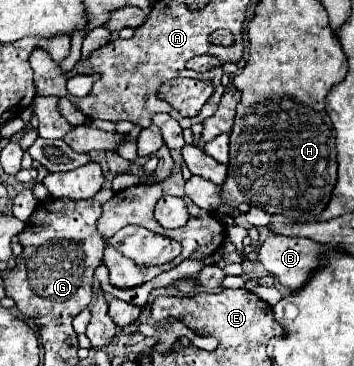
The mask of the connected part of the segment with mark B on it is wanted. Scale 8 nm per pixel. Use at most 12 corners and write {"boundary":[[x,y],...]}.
{"boundary":[[270,233],[258,261],[288,289],[318,265],[320,243]]}

